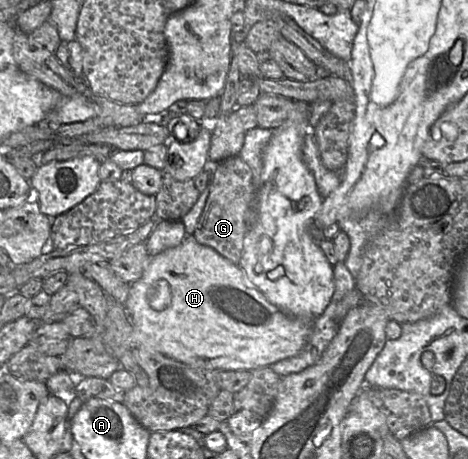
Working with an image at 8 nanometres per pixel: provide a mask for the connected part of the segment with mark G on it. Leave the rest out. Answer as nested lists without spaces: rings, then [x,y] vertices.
[[[233,156],[214,165],[211,190],[192,236],[198,243],[213,248],[232,263],[238,264],[244,237],[249,229],[245,223],[245,213],[255,198],[253,174],[245,161]]]

